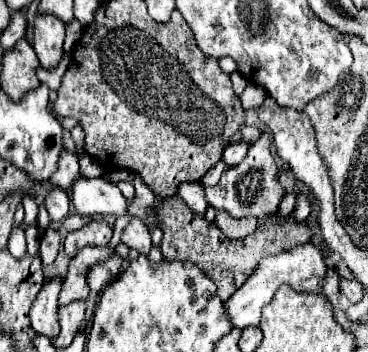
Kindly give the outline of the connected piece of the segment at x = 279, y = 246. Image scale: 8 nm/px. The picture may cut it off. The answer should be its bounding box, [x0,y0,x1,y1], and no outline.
[156,195,312,301]

